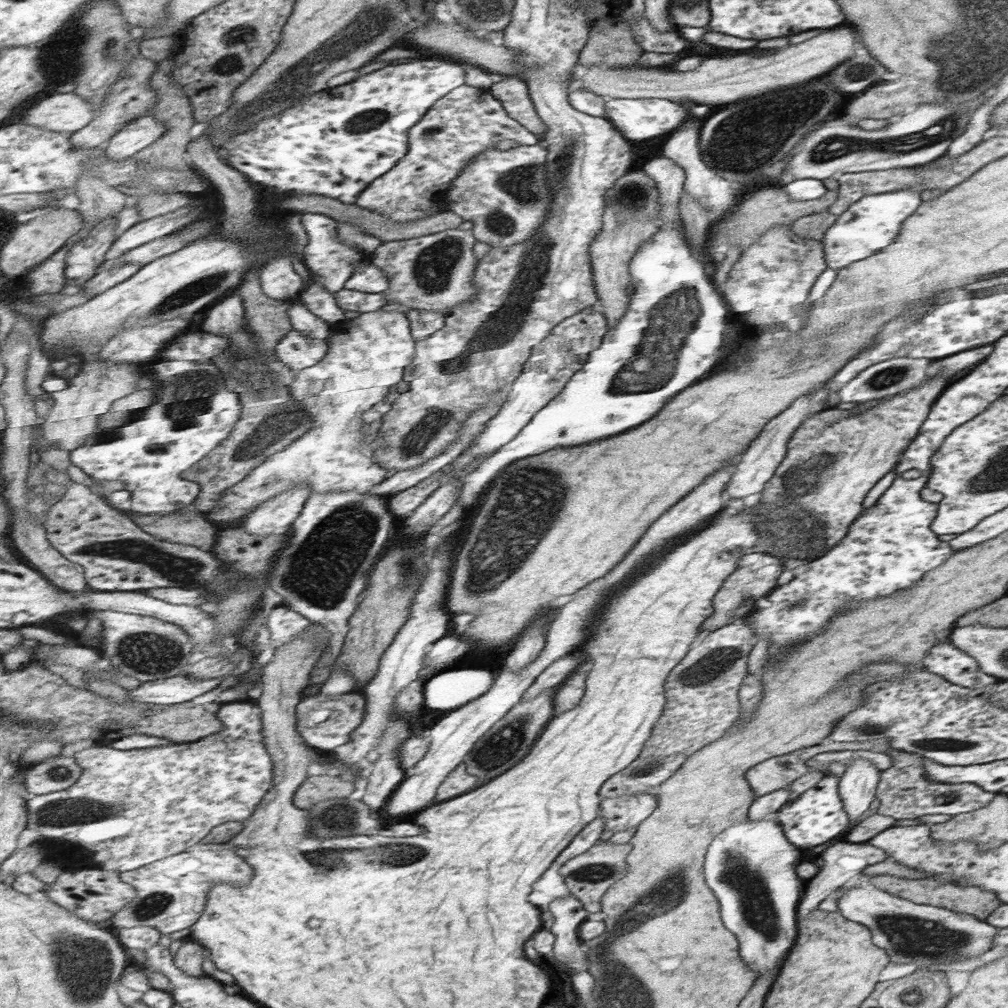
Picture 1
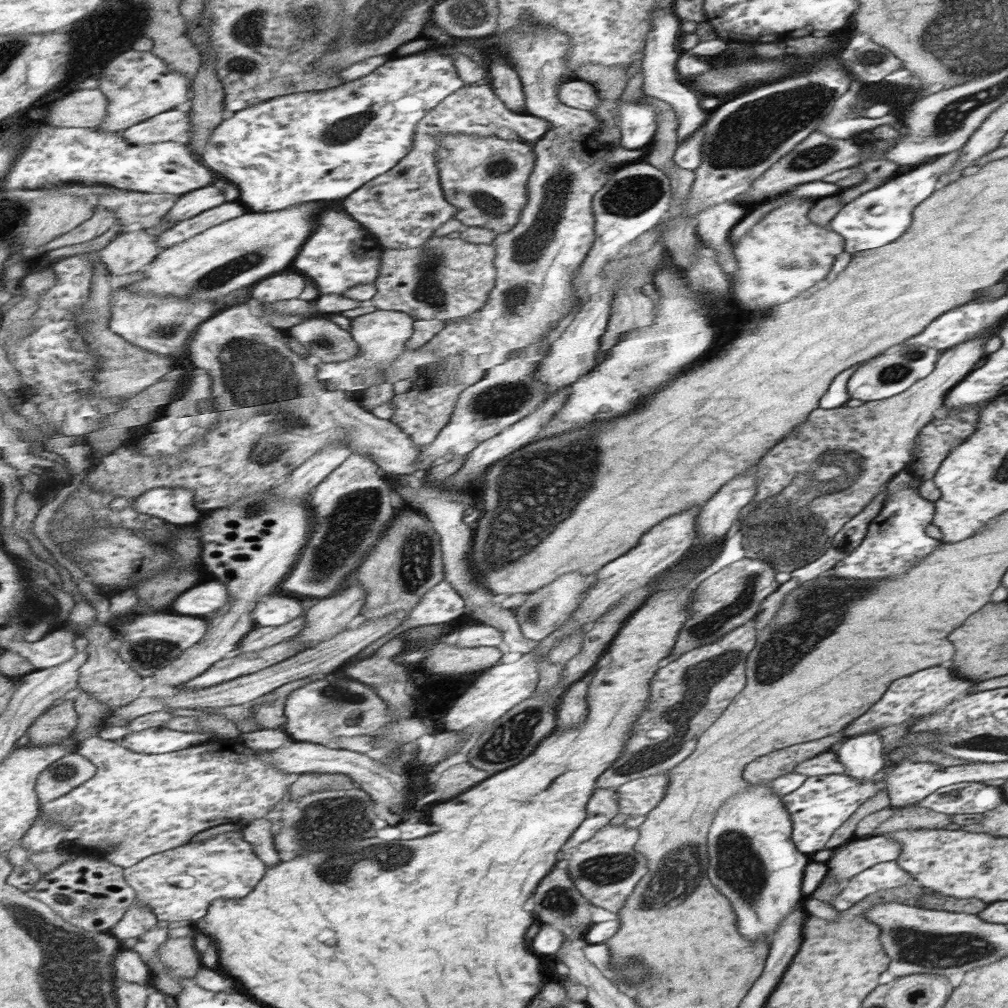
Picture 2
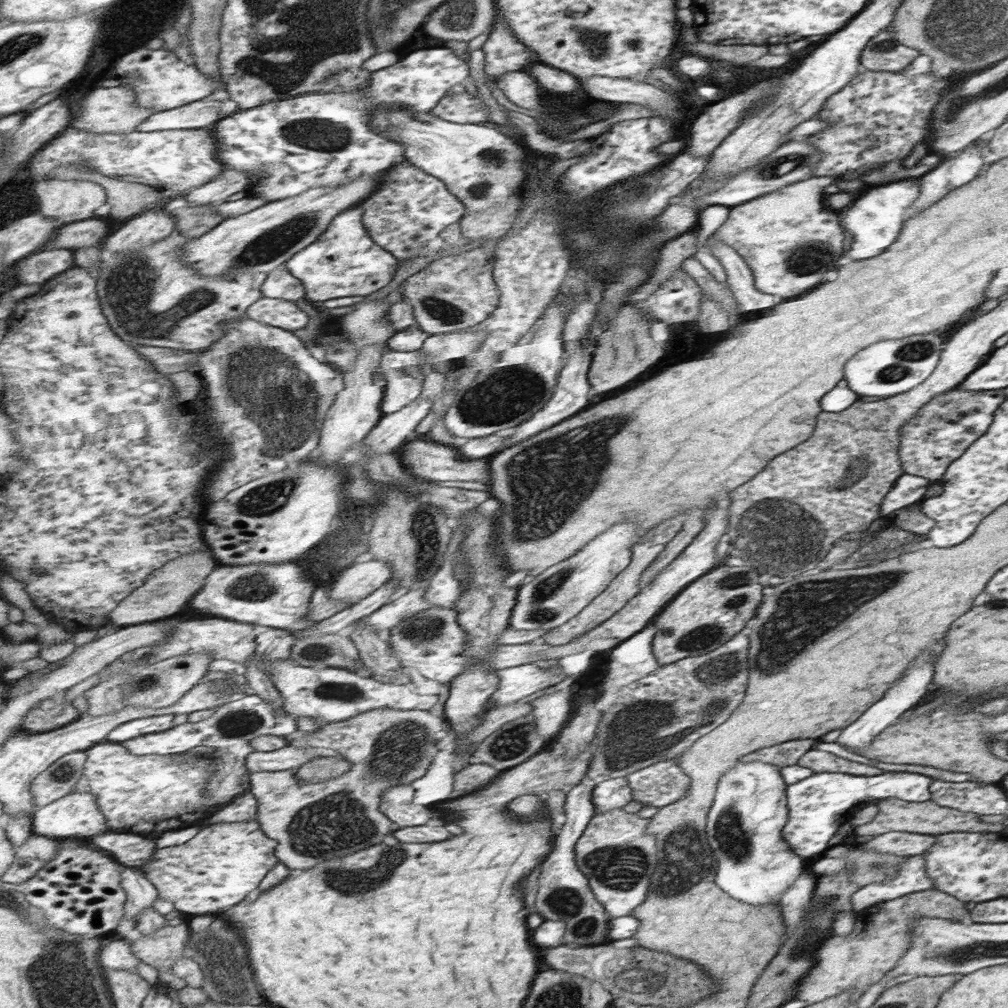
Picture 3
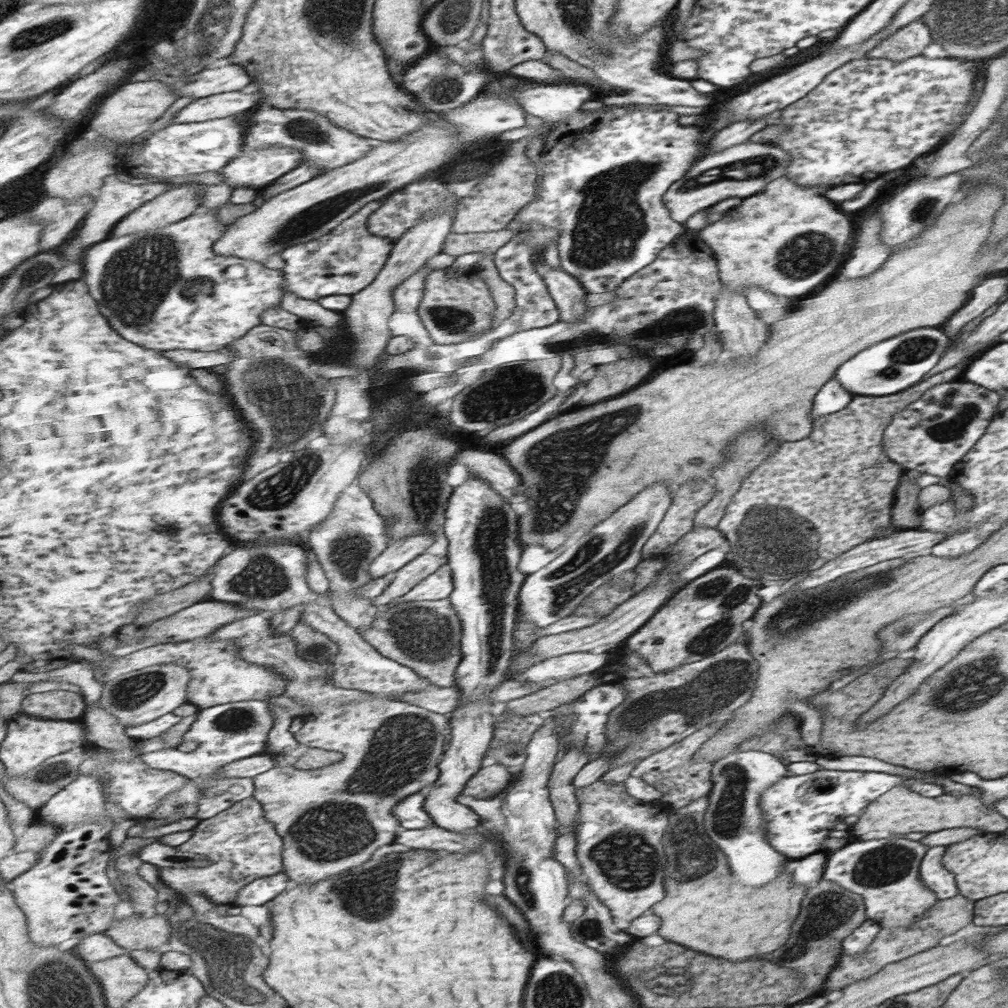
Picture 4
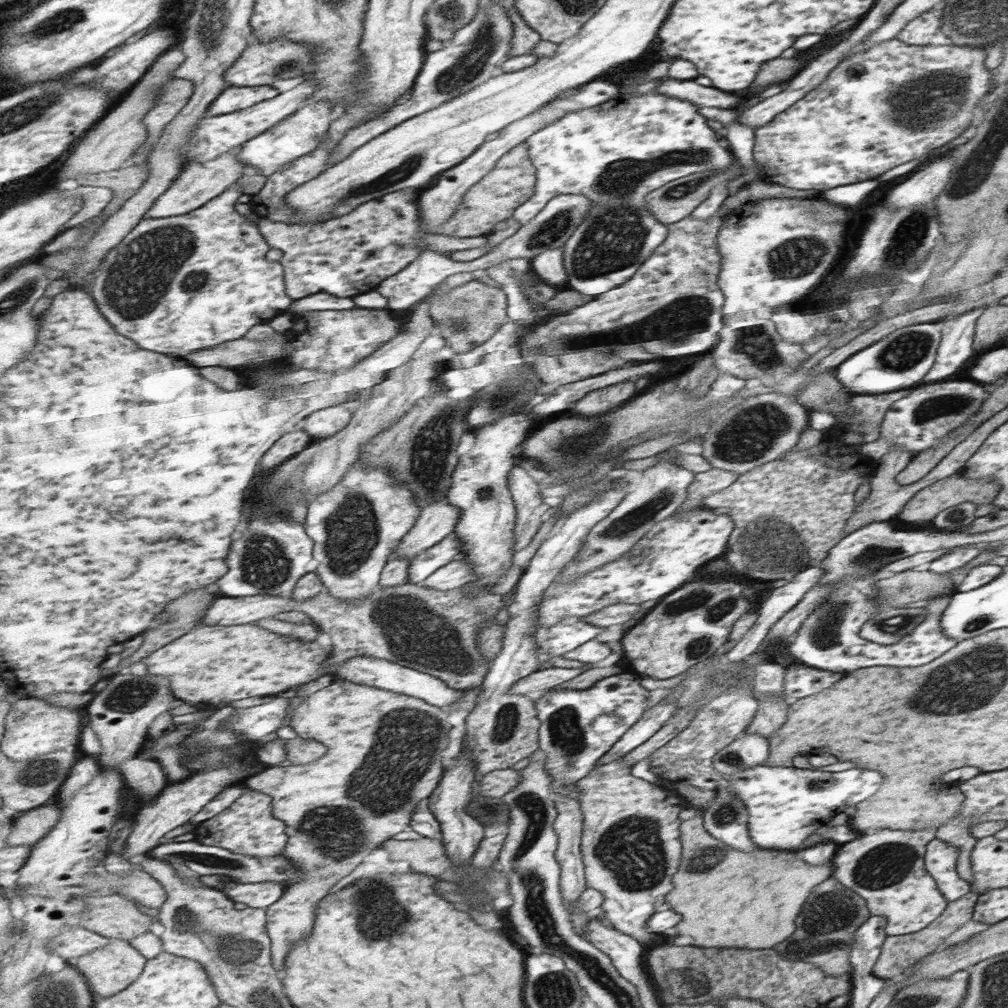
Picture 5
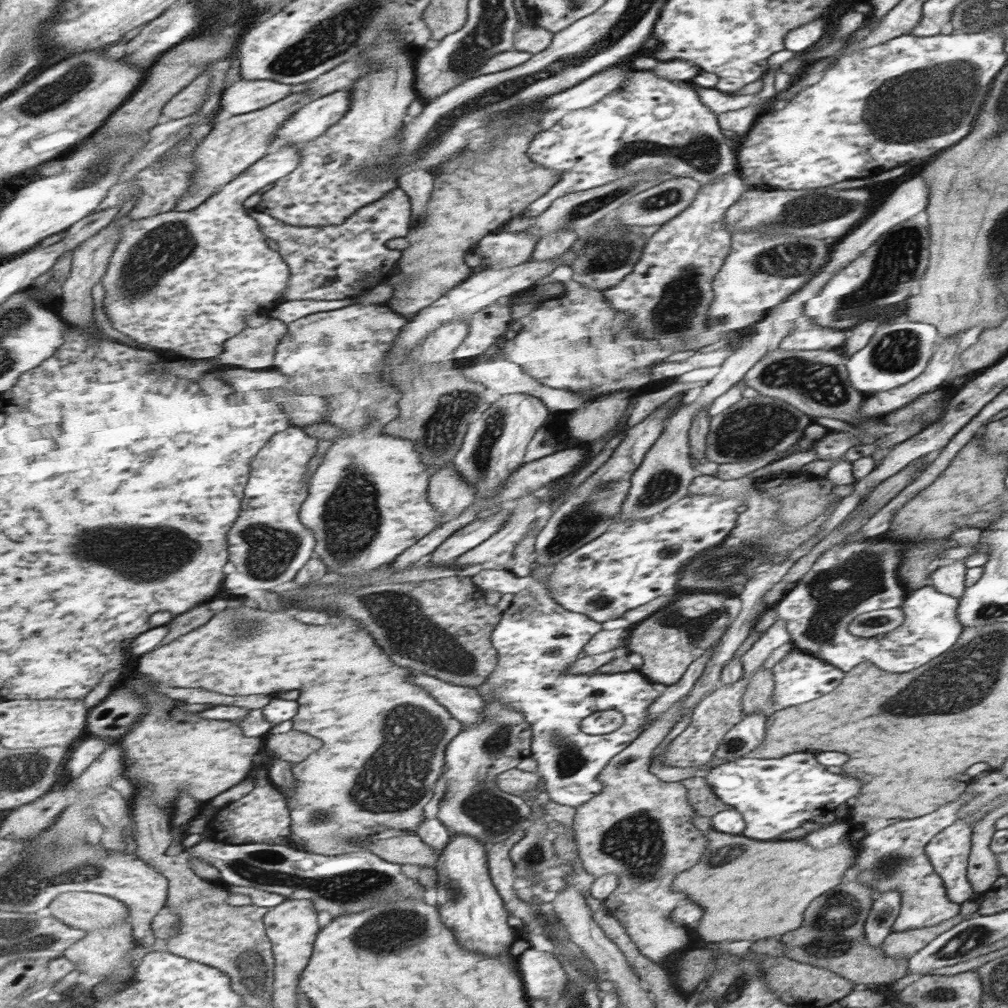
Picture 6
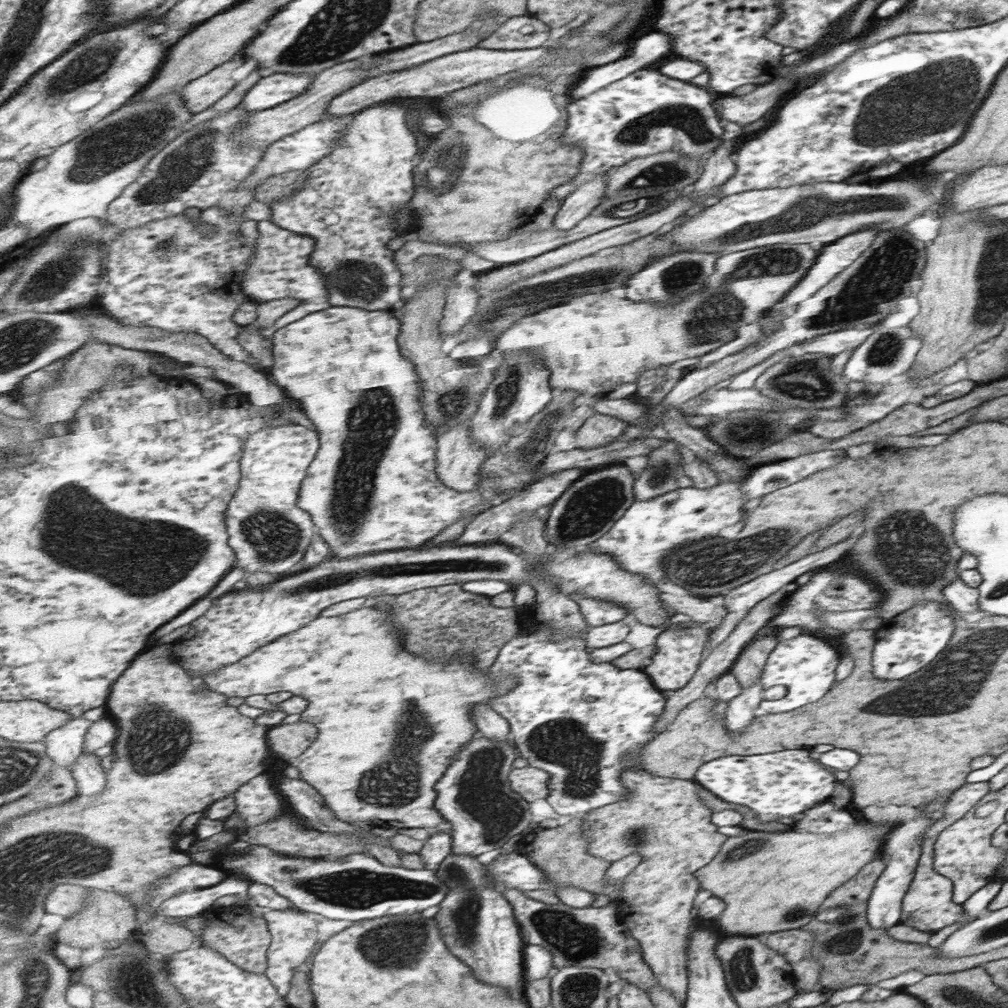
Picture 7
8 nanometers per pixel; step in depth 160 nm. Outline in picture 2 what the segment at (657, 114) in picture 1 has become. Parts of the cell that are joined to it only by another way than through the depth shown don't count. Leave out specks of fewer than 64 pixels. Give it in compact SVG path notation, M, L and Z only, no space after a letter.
M618 100L616 114L620 146L627 150L648 148L656 133L654 110L643 102L623 103Z

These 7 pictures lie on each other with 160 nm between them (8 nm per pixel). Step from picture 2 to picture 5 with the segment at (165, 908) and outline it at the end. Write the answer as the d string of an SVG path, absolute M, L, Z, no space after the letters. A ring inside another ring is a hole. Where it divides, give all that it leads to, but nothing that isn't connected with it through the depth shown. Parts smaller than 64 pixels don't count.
M250 789L243 793L229 808L219 816L199 824L197 842L207 846L223 846L234 853L243 853L258 857L274 857L286 849L290 839L287 825L279 820L273 812L272 798L264 792ZM211 840L211 842L205 842Z

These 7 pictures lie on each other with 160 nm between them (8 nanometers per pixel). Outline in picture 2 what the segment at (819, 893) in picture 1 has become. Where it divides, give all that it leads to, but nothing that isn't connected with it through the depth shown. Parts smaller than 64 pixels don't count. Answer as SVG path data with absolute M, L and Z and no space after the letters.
M887 835L867 836L849 842L833 852L833 856L825 862L827 875L838 886L855 876L858 872L879 864L895 861L900 855L900 844Z

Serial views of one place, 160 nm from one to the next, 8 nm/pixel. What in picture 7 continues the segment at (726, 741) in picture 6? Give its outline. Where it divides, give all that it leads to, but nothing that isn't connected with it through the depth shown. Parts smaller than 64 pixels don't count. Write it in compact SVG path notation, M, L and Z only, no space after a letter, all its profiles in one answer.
M751 684L750 687L740 690L739 694L728 701L724 712L725 726L728 732L736 735L751 724L755 716L758 716L759 704L762 701L762 684Z

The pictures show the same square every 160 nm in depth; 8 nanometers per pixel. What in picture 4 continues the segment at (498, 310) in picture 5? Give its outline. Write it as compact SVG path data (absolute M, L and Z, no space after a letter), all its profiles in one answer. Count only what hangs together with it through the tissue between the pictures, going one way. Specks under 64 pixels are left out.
M475 264L468 270L457 270L457 266L450 265L428 274L427 292L417 313L435 343L459 344L490 330L495 320L495 310L497 304L493 300L491 286Z

